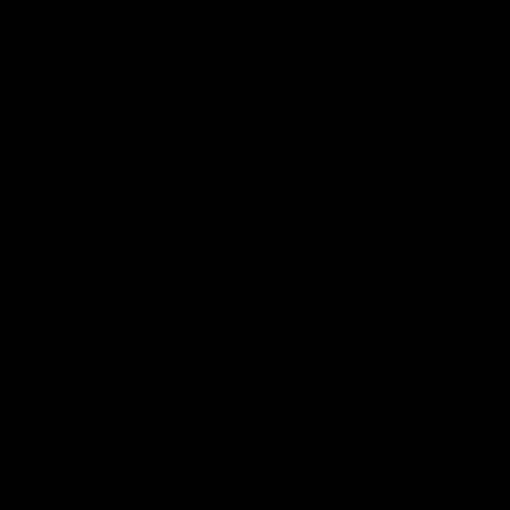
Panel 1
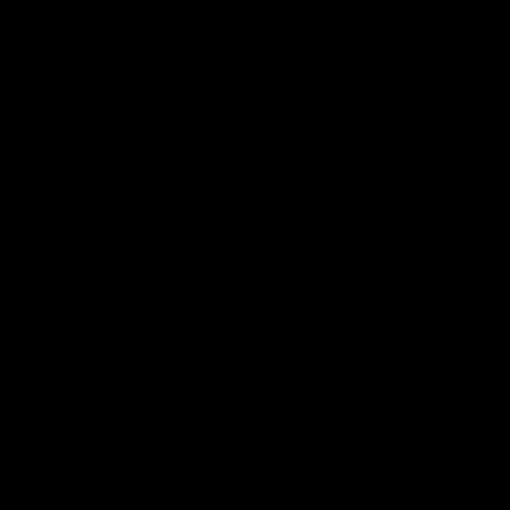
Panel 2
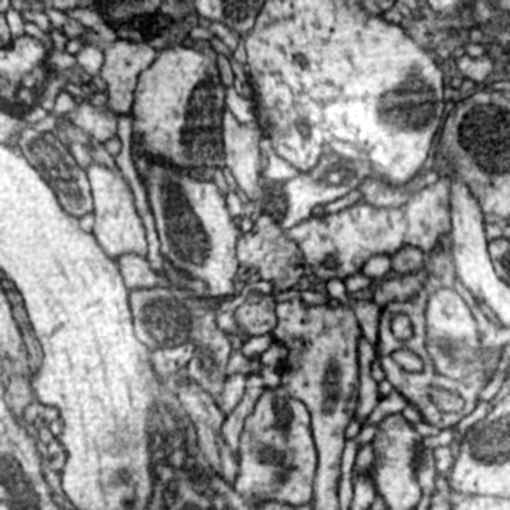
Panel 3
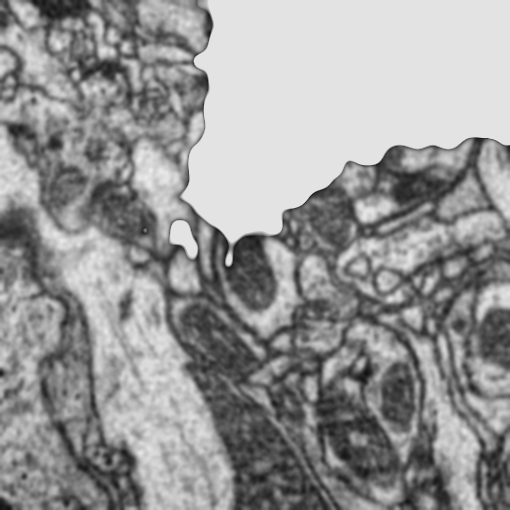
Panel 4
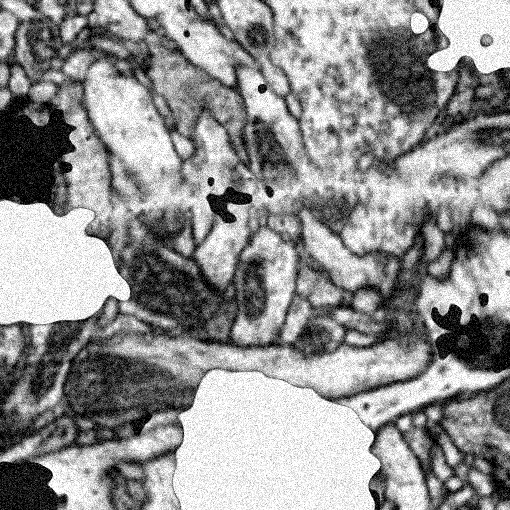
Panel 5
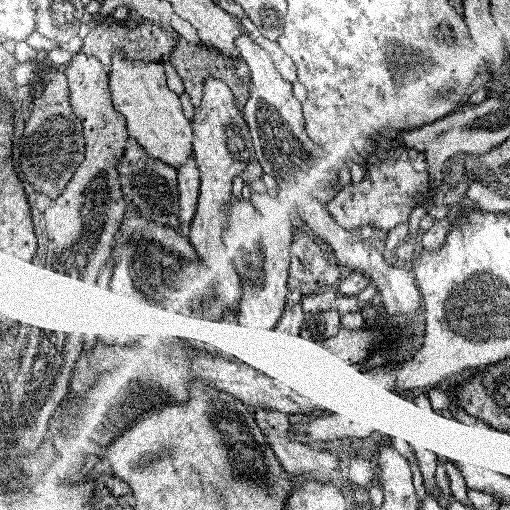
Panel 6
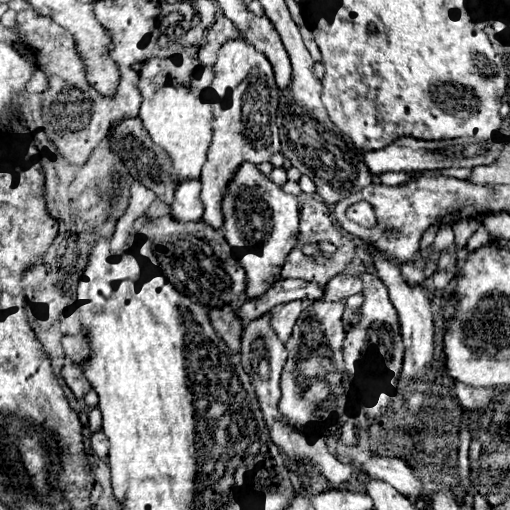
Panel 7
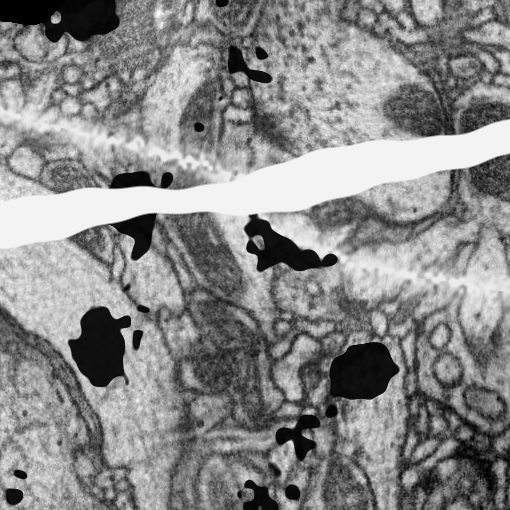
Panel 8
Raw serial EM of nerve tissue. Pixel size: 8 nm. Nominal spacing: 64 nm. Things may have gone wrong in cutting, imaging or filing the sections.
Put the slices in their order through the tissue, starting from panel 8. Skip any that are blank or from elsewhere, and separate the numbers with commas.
8, 3, 4, 7, 6, 5

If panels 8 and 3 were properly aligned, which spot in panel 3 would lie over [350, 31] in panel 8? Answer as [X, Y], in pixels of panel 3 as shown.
[356, 21]

